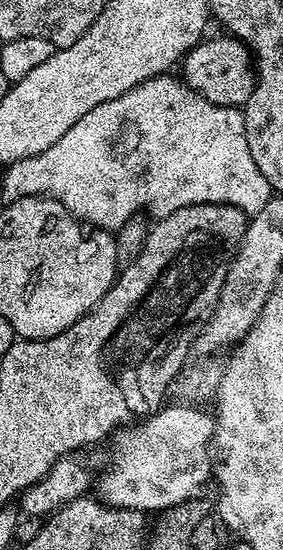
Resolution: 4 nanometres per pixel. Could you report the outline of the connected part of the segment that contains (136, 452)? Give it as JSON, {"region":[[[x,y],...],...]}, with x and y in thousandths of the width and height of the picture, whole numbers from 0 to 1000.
{"region":[[[569,738],[558,751],[541,751],[463,773],[442,773],[392,793],[396,844],[382,858],[353,871],[350,905],[396,922],[505,933],[562,933],[633,915],[696,905],[707,893],[756,864],[756,822],[749,789],[763,784],[763,764],[746,753],[703,747],[693,740]]]}

